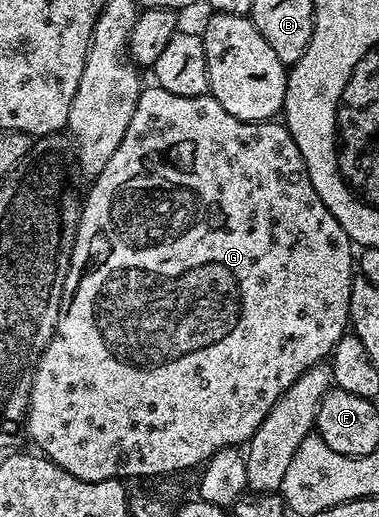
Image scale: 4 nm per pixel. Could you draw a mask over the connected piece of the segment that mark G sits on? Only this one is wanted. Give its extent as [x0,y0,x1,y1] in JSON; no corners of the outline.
[24,86,356,480]

